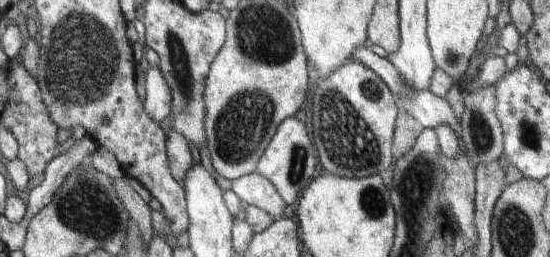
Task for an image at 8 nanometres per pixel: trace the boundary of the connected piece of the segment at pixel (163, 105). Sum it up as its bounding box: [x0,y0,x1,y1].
[144,66,172,125]

